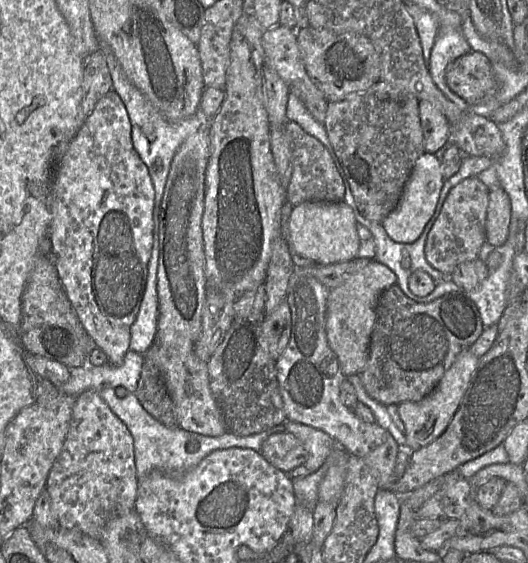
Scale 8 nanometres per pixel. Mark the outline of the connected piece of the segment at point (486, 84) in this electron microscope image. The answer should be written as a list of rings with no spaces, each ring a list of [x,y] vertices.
[[[476,51],[452,62],[446,69],[445,79],[448,87],[469,106],[487,101],[498,88],[490,60]]]

